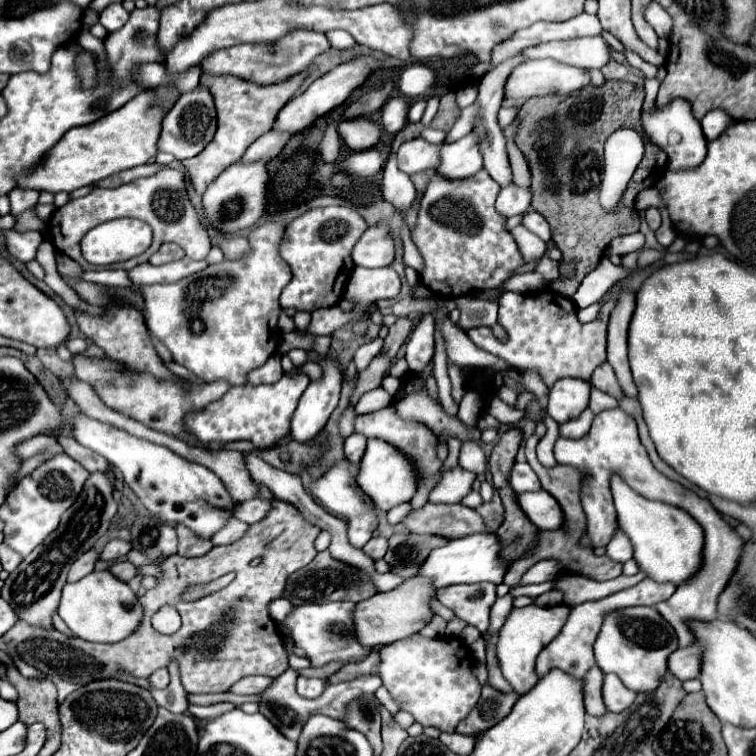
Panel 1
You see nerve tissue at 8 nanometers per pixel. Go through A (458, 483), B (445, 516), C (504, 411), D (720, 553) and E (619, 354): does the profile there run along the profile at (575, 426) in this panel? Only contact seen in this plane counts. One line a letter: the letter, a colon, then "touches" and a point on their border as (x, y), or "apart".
A: apart
B: apart
C: apart
D: touches (581, 436)
E: apart

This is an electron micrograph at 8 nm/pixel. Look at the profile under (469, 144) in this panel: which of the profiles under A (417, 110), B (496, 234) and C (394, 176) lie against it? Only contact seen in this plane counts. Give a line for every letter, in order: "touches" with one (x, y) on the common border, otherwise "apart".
A: apart
B: touches (459, 178)
C: apart

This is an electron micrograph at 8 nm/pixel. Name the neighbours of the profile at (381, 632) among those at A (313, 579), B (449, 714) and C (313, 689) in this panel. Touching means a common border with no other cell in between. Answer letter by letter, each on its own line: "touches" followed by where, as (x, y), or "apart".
A: touches (367, 598)
B: touches (398, 640)
C: apart

